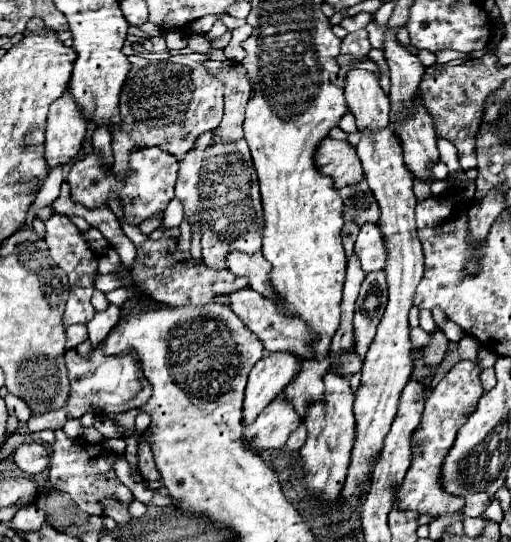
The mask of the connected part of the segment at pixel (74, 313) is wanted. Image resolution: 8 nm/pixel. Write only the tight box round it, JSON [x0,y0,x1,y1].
[45,214,100,326]

